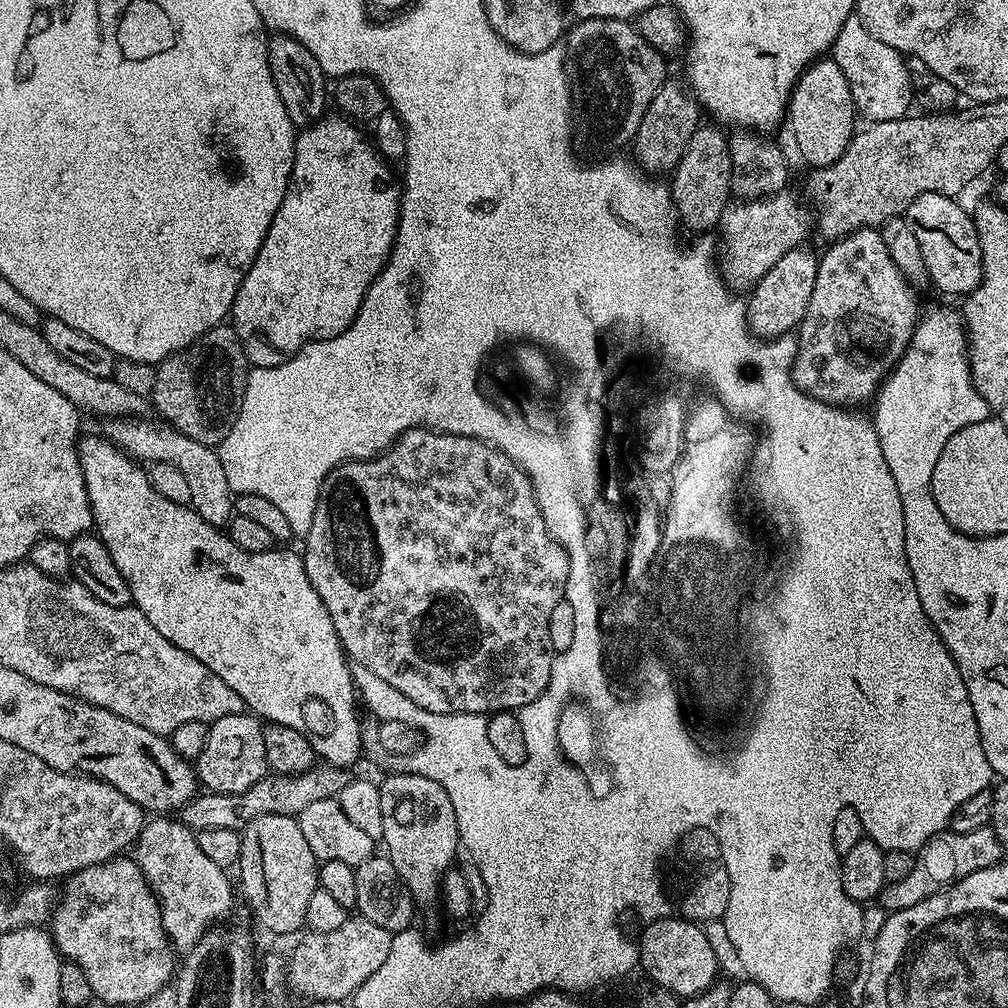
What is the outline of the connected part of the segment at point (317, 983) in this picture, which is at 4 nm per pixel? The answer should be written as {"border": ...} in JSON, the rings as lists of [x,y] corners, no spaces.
{"border":[[[349,918],[338,926],[338,930],[329,932],[305,931],[299,937],[292,957],[287,957],[286,984],[293,988],[305,1001],[342,1000],[347,1001],[356,993],[358,986],[386,962],[386,954],[390,954],[393,933],[382,930],[382,926],[374,926],[374,922],[363,918]]]}

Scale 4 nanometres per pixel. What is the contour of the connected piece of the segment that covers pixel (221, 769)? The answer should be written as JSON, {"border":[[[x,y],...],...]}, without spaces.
{"border":[[[247,711],[212,721],[208,725],[206,744],[202,746],[202,754],[196,756],[194,767],[197,781],[207,791],[238,794],[242,790],[250,790],[250,786],[254,786],[254,782],[258,782],[269,771],[264,724]]]}

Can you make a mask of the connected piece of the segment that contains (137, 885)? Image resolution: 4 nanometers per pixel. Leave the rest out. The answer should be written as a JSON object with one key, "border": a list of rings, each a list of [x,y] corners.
{"border":[[[121,854],[111,860],[104,861],[103,864],[94,864],[89,868],[83,868],[77,872],[73,872],[63,881],[62,891],[58,896],[56,911],[52,913],[50,921],[50,933],[56,951],[63,957],[67,963],[77,964],[82,966],[83,973],[86,974],[86,979],[90,981],[90,990],[93,997],[97,1001],[105,1000],[108,1004],[128,1004],[134,1006],[138,1002],[142,1002],[146,998],[150,998],[162,988],[169,987],[170,981],[174,976],[174,964],[172,968],[172,956],[174,957],[173,949],[168,942],[168,936],[164,933],[162,926],[162,918],[160,917],[160,903],[156,900],[156,895],[152,892],[152,887],[144,881],[144,876],[140,872],[140,868],[135,862],[135,859],[129,858],[127,855]]]}

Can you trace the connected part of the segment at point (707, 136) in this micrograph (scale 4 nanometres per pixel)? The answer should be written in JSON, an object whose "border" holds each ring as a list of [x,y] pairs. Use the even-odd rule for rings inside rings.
{"border":[[[712,122],[701,123],[690,138],[678,166],[671,173],[670,187],[672,203],[679,223],[683,227],[685,224],[686,227],[693,228],[696,234],[704,234],[719,225],[722,210],[733,195],[732,163],[728,149],[728,136],[723,127]]]}

